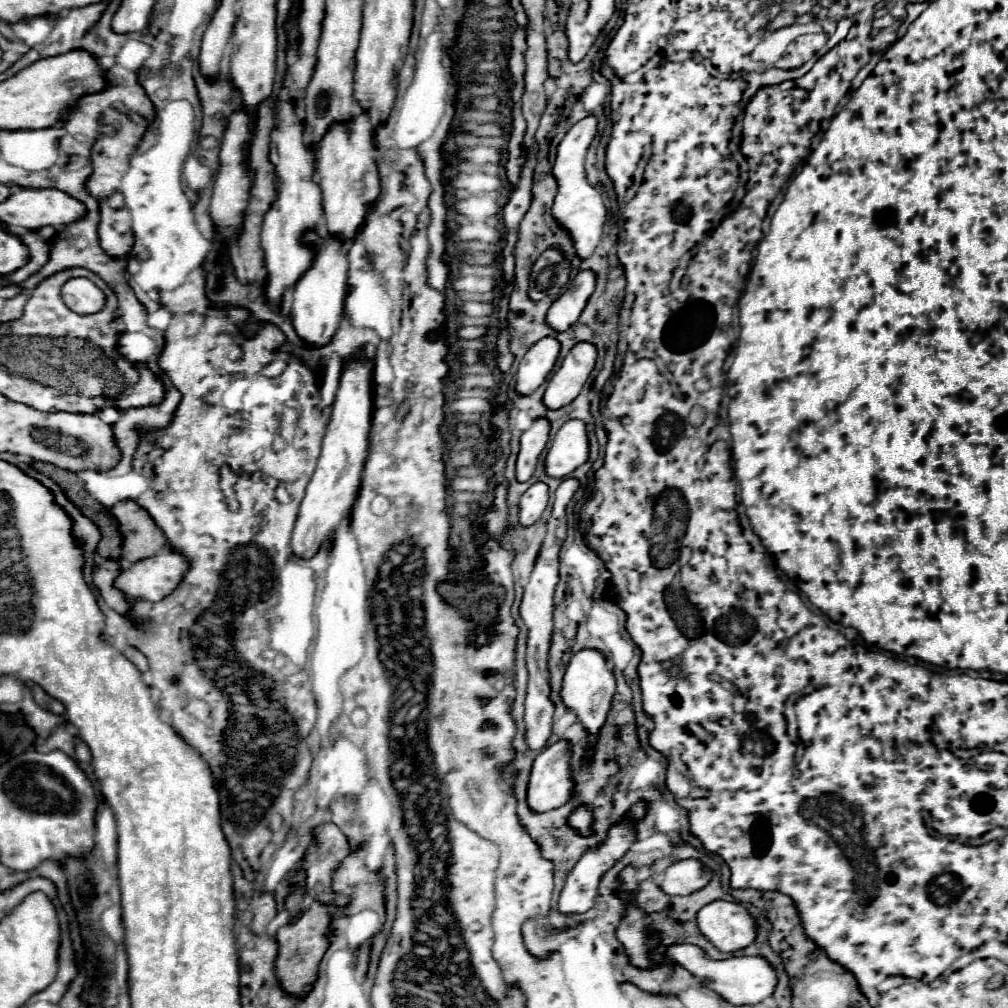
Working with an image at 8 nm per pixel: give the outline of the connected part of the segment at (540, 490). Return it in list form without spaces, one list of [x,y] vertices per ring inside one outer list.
[[[535,482],[533,486],[529,486],[529,490],[521,496],[519,502],[519,522],[523,526],[531,526],[535,524],[543,510],[547,508],[549,502],[549,486],[545,482]]]

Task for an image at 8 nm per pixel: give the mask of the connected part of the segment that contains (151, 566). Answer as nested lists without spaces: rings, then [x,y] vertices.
[[[163,550],[123,570],[115,586],[131,600],[141,596],[143,600],[159,602],[177,588],[189,568],[185,556]]]

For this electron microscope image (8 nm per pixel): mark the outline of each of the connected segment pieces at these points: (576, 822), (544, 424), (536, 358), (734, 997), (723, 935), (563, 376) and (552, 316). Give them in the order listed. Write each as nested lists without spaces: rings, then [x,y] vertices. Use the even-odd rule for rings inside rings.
[[[583,806],[583,808],[575,810],[573,816],[569,818],[569,824],[573,828],[577,828],[583,836],[589,836],[589,832],[591,832],[591,812],[589,812],[589,808]]]
[[[537,418],[533,420],[531,428],[521,434],[521,450],[517,456],[517,480],[519,482],[525,482],[533,476],[539,454],[543,452],[549,440],[549,428],[551,426],[547,418]]]
[[[545,336],[537,340],[525,354],[517,370],[517,392],[529,394],[537,390],[549,376],[559,356],[561,342],[553,336]]]
[[[691,944],[673,946],[673,948],[669,948],[667,956],[669,956],[669,960],[685,966],[707,988],[715,990],[723,1000],[727,1000],[731,1004],[759,1004],[761,1000],[773,996],[777,980],[779,980],[771,962],[765,960],[763,956],[731,956],[727,960],[713,960],[699,946],[691,946]]]
[[[715,900],[697,914],[699,930],[723,952],[747,948],[757,938],[757,926],[751,914],[737,902]]]
[[[577,342],[571,352],[565,356],[561,368],[555,372],[555,376],[549,380],[549,386],[545,390],[545,406],[547,408],[561,408],[575,400],[585,386],[589,374],[595,368],[597,360],[597,348],[591,342]]]
[[[579,270],[579,274],[575,276],[575,280],[567,288],[567,292],[563,292],[551,304],[551,308],[547,312],[547,322],[557,332],[573,326],[579,320],[587,300],[591,298],[595,284],[597,284],[597,274],[593,270]]]

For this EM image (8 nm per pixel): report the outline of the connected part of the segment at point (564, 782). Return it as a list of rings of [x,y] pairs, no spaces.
[[[557,740],[533,762],[527,802],[533,812],[545,812],[563,806],[573,792],[575,780],[571,770],[571,742]]]

